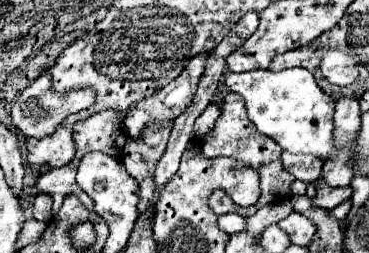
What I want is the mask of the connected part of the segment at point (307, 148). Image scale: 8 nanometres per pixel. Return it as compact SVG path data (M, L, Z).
M293 67L293 69L283 69L283 71L247 71L247 73L225 73L225 85L229 91L239 93L245 101L249 119L255 123L255 127L269 135L283 151L293 153L293 155L315 155L323 161L331 159L333 153L337 151L335 145L335 127L333 127L333 109L335 109L335 101L331 99L331 95L327 95L315 81L315 77L311 75L309 69L303 67Z

